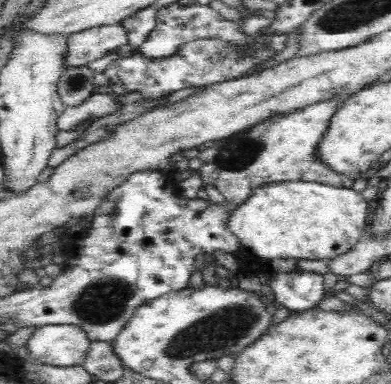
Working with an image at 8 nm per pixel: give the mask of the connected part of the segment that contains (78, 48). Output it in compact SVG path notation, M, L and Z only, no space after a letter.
M120 23L97 25L70 34L68 42L70 42L70 47L68 47L68 57L64 61L64 66L66 66L66 69L82 67L110 52L116 51L118 47L128 44L128 28Z

